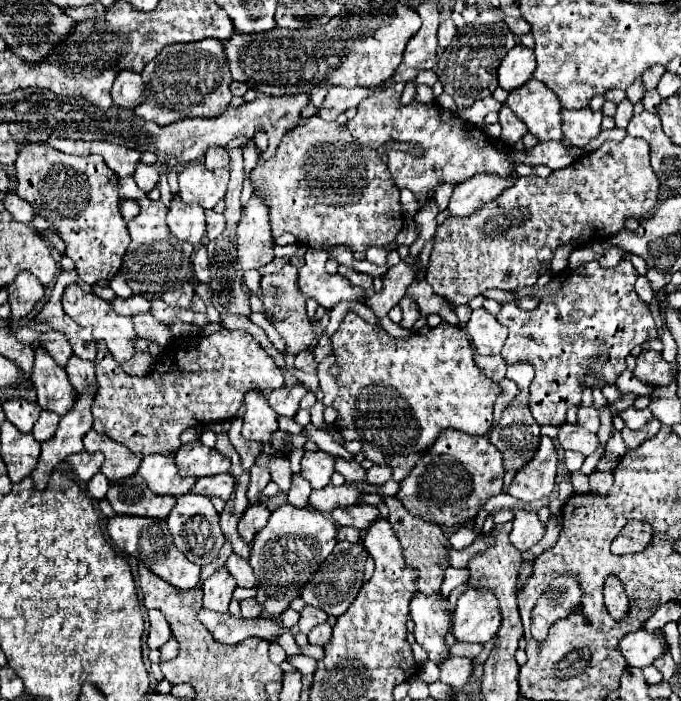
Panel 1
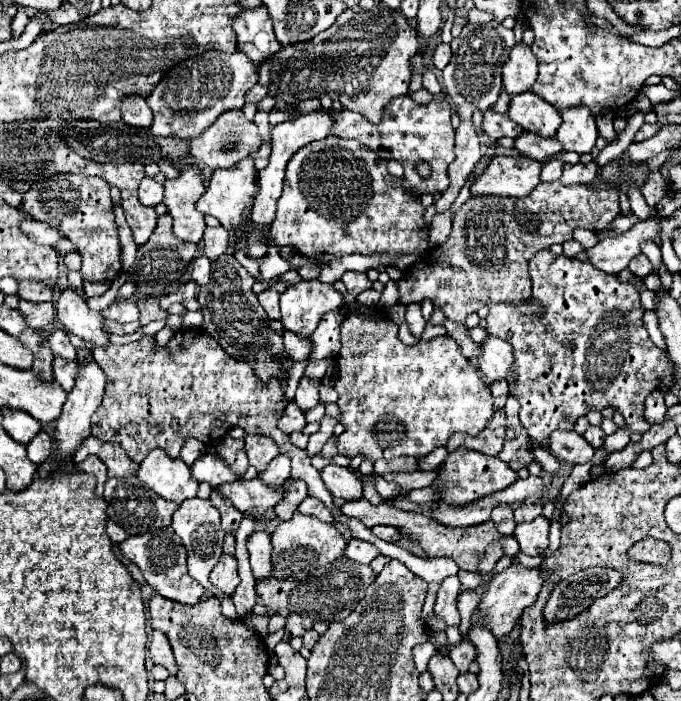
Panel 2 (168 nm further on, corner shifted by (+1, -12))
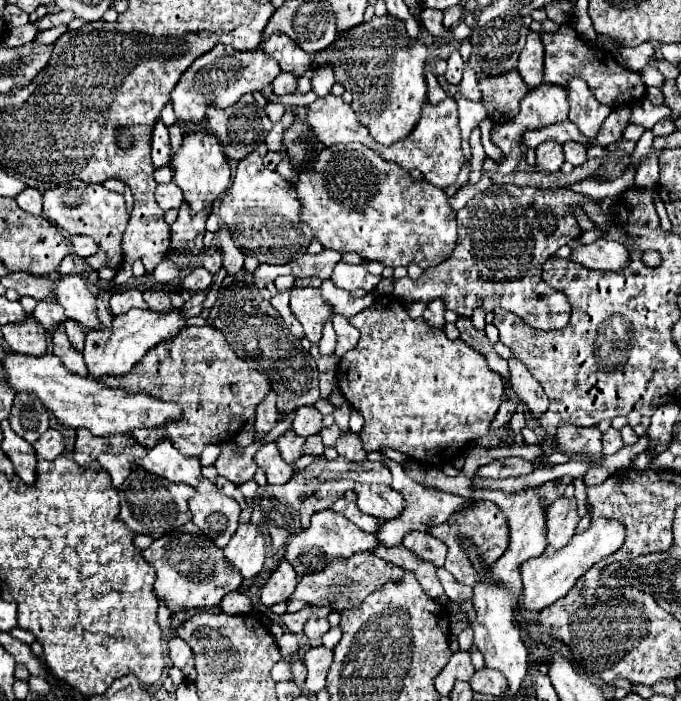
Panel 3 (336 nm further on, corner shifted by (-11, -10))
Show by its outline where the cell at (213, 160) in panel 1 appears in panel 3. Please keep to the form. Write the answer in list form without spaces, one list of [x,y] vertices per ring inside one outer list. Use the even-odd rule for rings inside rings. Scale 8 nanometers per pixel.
[[[256,104],[232,106],[228,110],[208,110],[208,130],[220,140],[230,160],[242,160],[258,148],[272,128],[266,112]],[[254,132],[254,140],[250,134]]]

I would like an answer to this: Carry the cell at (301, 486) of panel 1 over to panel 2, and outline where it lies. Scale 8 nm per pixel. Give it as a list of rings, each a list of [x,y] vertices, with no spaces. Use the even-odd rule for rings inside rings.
[[[308,496],[308,498],[298,506],[298,512],[310,514],[310,516],[316,516],[316,518],[320,518],[320,520],[324,520],[324,522],[336,524],[336,518],[334,518],[332,510],[326,508],[318,498],[312,498],[312,496]]]

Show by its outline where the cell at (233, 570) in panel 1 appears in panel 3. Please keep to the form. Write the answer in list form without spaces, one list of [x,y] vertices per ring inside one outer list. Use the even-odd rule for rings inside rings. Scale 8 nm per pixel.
[[[368,550],[364,554],[354,554],[352,558],[348,558],[344,562],[332,562],[332,566],[326,566],[324,570],[316,572],[316,574],[300,576],[290,600],[302,600],[308,604],[326,606],[340,614],[344,610],[356,610],[368,594],[378,590],[388,580],[398,580],[401,575],[402,570],[398,566],[376,558],[376,554],[372,550]]]

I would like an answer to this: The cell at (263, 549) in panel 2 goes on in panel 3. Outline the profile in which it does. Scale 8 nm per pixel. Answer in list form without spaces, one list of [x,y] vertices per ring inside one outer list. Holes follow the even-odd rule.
[[[282,558],[276,566],[276,570],[270,574],[268,582],[262,586],[262,604],[274,606],[278,602],[284,602],[290,598],[292,590],[296,588],[296,572],[292,570],[290,562]]]

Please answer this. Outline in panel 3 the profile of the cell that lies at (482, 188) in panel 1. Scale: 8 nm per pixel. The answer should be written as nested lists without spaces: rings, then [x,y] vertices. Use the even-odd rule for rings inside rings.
[[[544,142],[536,148],[536,170],[558,172],[562,162],[564,162],[564,154],[560,150],[560,144]]]

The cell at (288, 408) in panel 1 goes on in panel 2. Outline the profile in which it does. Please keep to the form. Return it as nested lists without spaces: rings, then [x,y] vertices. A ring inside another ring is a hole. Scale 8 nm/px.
[[[290,402],[278,422],[278,428],[284,432],[284,434],[292,434],[292,432],[300,432],[302,428],[306,426],[306,418],[304,418],[304,412],[300,410],[300,406],[296,402]]]

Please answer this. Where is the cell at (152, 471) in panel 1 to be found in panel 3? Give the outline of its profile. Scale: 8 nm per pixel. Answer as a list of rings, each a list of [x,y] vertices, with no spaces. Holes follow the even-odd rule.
[[[168,440],[158,442],[144,458],[140,458],[138,466],[156,476],[168,478],[170,482],[190,484],[200,493],[216,491],[215,484],[202,476],[198,456],[180,454]]]

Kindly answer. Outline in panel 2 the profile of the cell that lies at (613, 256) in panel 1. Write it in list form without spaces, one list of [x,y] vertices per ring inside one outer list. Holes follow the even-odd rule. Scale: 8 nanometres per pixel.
[[[638,254],[636,258],[632,258],[632,262],[630,262],[628,270],[630,270],[630,272],[634,272],[634,274],[638,274],[640,278],[644,278],[644,276],[652,274],[656,268],[652,266],[652,262],[650,262],[644,254]]]

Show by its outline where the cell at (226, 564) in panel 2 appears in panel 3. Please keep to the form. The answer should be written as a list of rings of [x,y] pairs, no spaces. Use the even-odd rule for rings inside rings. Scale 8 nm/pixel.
[[[252,522],[240,524],[230,544],[224,548],[226,562],[234,570],[238,570],[244,580],[260,574],[264,566],[264,556],[266,556],[266,550],[264,550],[262,532]]]

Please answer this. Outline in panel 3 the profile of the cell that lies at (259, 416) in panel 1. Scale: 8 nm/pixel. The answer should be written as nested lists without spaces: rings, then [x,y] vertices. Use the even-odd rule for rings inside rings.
[[[276,442],[262,444],[260,450],[254,454],[254,462],[266,472],[266,478],[270,484],[284,484],[294,474],[294,468],[288,466],[280,458],[280,450],[278,450]]]

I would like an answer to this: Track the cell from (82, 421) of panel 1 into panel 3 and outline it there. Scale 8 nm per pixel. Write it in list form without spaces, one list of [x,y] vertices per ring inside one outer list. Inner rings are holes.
[[[174,308],[172,312],[154,312],[154,310],[130,310],[126,314],[114,316],[114,322],[110,328],[90,330],[86,334],[84,344],[84,362],[88,368],[88,374],[94,380],[102,380],[106,376],[124,376],[132,370],[132,366],[146,354],[148,348],[156,346],[162,340],[172,338],[176,330],[184,328],[186,320],[180,318],[180,310]]]

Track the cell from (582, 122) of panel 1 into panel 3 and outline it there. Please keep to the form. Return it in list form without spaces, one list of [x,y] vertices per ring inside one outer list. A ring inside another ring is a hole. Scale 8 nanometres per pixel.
[[[572,78],[572,82],[568,84],[568,102],[570,102],[568,118],[578,126],[578,130],[586,138],[590,140],[596,138],[602,122],[608,118],[612,108],[600,104],[590,92],[588,84],[584,84],[584,80],[580,78]]]

